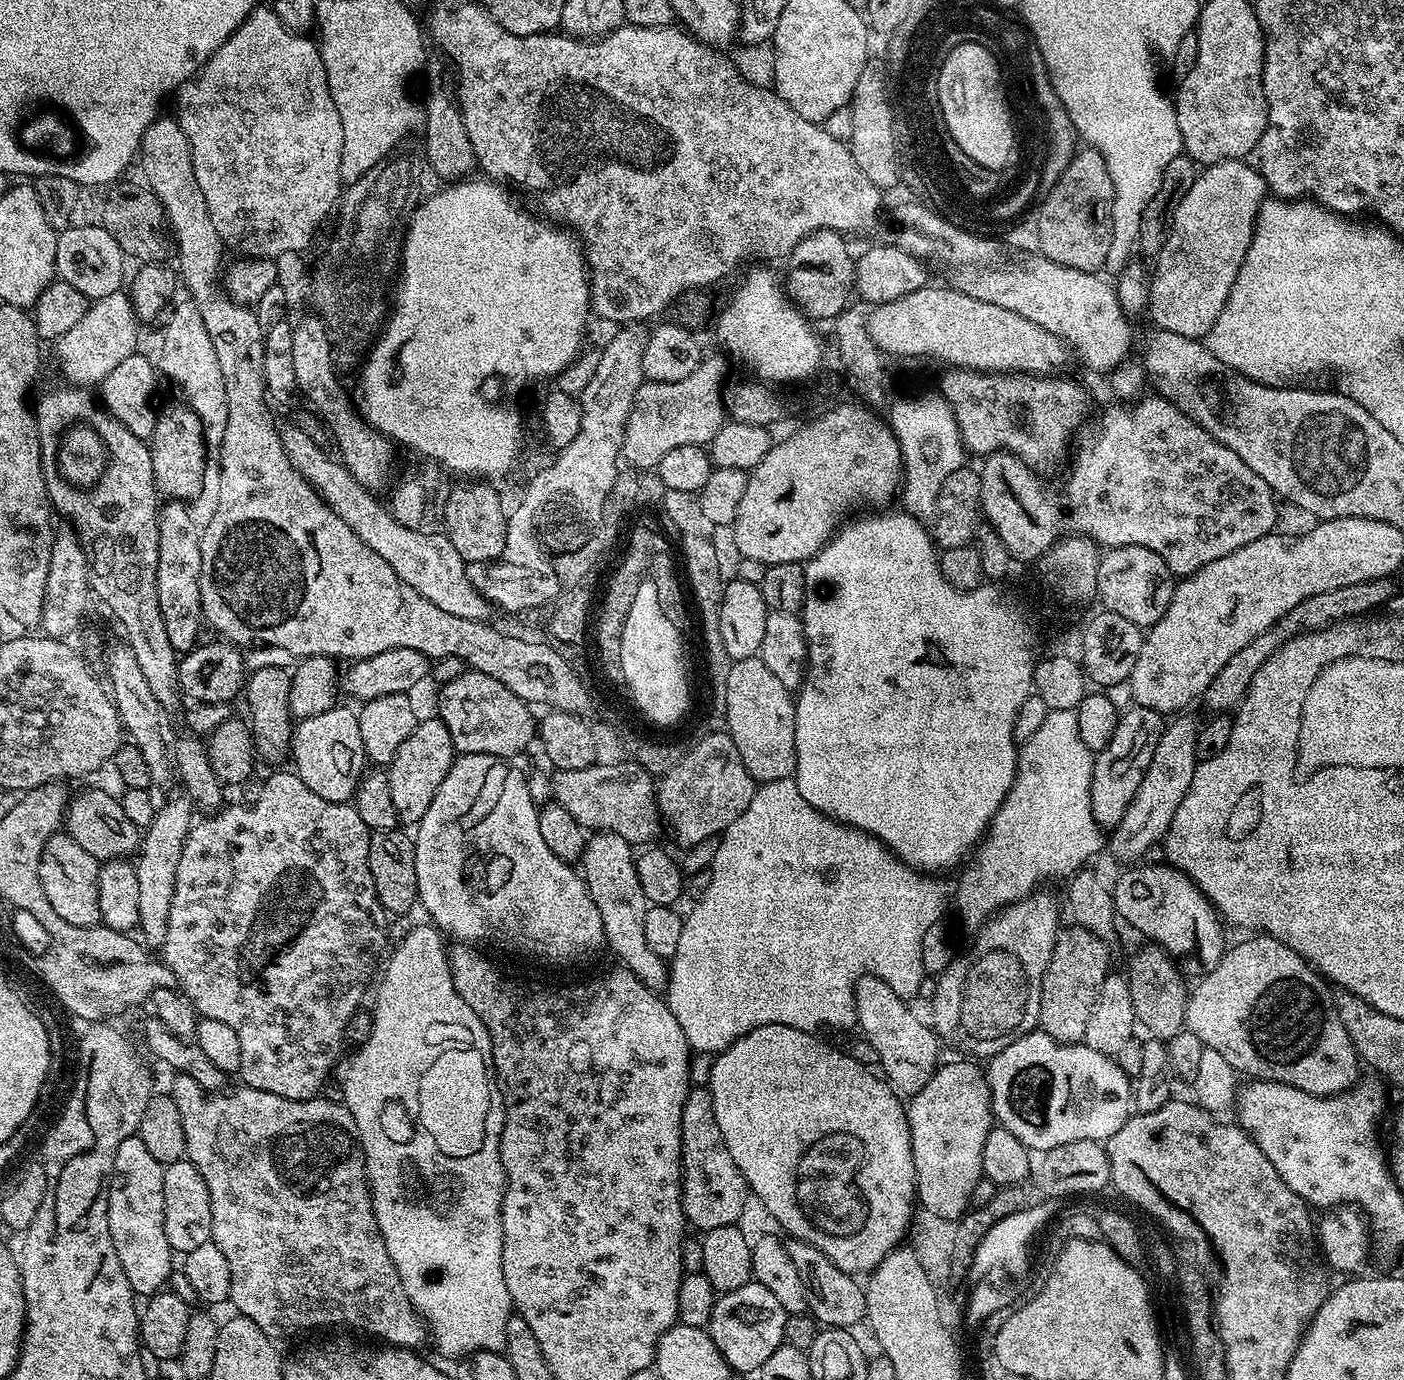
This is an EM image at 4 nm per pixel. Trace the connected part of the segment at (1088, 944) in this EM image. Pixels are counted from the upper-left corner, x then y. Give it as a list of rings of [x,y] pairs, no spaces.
[[[1065,927],[1057,935],[1046,974],[1042,978],[1040,995],[1039,1027],[1059,1044],[1078,1044],[1083,1041],[1086,1022],[1090,1022],[1090,1010],[1094,1010],[1094,1002],[1098,1002],[1102,982],[1110,975],[1105,941],[1095,936],[1089,928],[1071,927]]]

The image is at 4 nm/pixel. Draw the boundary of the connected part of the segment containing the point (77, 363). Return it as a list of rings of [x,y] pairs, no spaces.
[[[125,291],[93,301],[82,320],[54,344],[58,362],[69,379],[67,381],[74,386],[100,384],[124,359],[135,353],[138,327],[131,297]]]

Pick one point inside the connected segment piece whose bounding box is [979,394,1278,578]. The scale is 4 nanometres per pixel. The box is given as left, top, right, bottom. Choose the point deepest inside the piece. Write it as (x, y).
(1145, 474)

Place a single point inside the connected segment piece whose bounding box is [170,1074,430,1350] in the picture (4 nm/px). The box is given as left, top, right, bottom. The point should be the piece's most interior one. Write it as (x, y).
(291, 1209)

